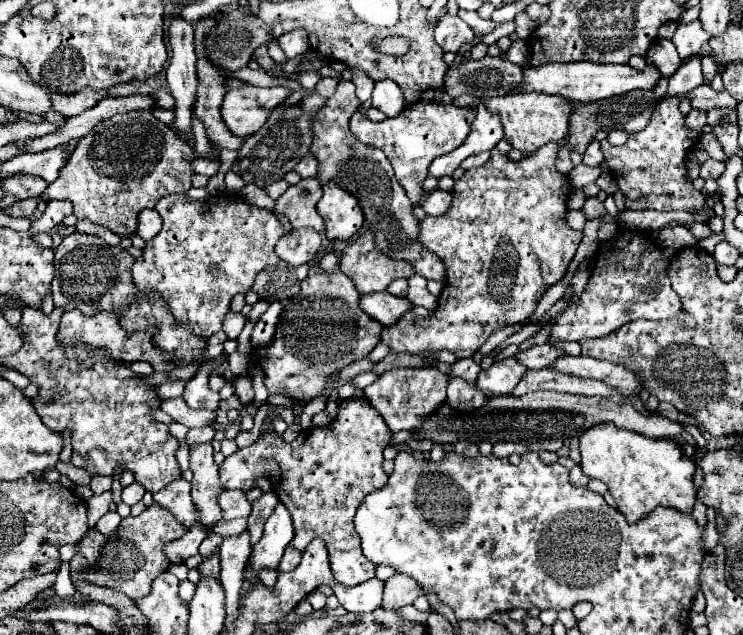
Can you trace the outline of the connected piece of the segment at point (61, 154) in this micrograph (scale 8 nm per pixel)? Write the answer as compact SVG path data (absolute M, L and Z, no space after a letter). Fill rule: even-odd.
M61 145L43 153L21 153L19 157L13 157L11 161L3 163L3 177L11 177L15 173L27 173L43 177L47 183L53 183L59 175L59 171L69 161L69 147Z

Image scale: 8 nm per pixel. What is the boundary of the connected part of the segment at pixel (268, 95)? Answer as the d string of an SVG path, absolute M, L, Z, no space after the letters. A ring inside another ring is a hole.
M245 85L241 89L233 89L225 93L225 101L221 105L223 121L229 131L237 137L247 137L257 133L271 111L281 105L291 91L287 87L253 87Z

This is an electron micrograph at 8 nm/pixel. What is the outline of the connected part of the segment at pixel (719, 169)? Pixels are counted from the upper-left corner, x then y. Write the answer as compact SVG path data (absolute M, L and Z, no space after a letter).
M707 159L703 165L701 165L701 171L699 171L699 177L701 179L719 179L725 171L725 163L723 161L715 161L715 159Z

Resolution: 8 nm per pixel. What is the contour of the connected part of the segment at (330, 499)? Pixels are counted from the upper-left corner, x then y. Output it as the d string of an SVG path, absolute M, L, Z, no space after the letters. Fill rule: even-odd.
M339 399L337 409L337 417L329 427L301 431L293 443L285 443L281 435L273 431L263 433L257 443L225 457L219 473L225 489L241 491L249 491L257 477L267 477L279 501L287 505L293 517L295 537L291 545L303 551L315 537L323 537L335 579L343 585L359 585L375 577L377 565L363 555L353 517L365 495L379 491L387 483L381 465L383 451L391 445L393 433L365 399Z

